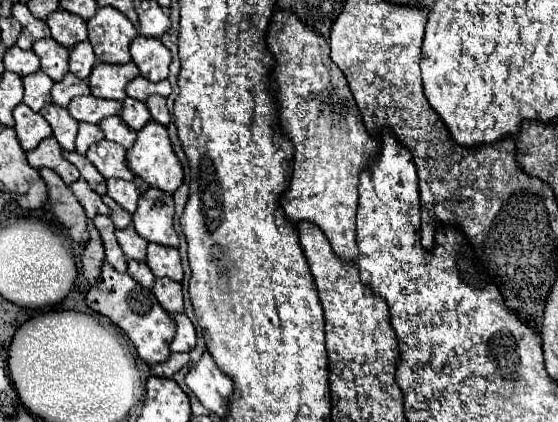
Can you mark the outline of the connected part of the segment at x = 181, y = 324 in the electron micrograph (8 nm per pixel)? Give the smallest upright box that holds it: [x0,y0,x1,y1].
[170,312,196,352]

